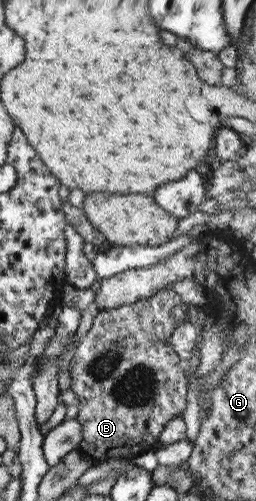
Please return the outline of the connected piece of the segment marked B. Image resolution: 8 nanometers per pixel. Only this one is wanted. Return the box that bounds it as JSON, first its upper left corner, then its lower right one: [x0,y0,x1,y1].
[65,287,188,463]

